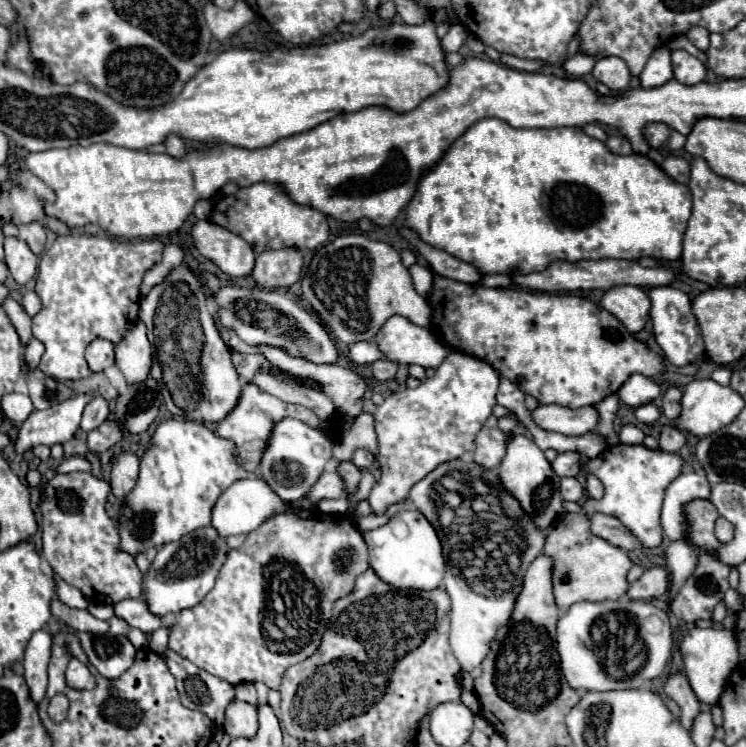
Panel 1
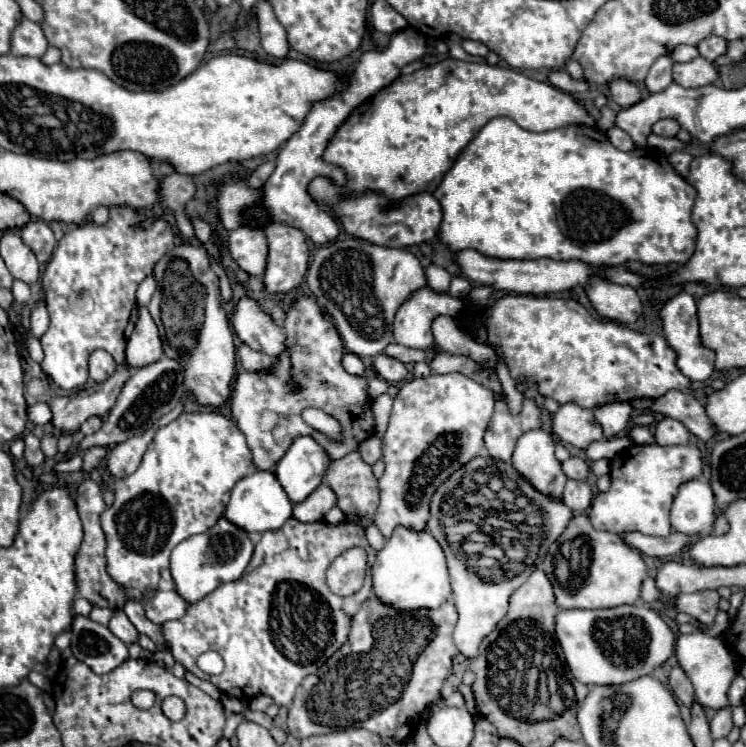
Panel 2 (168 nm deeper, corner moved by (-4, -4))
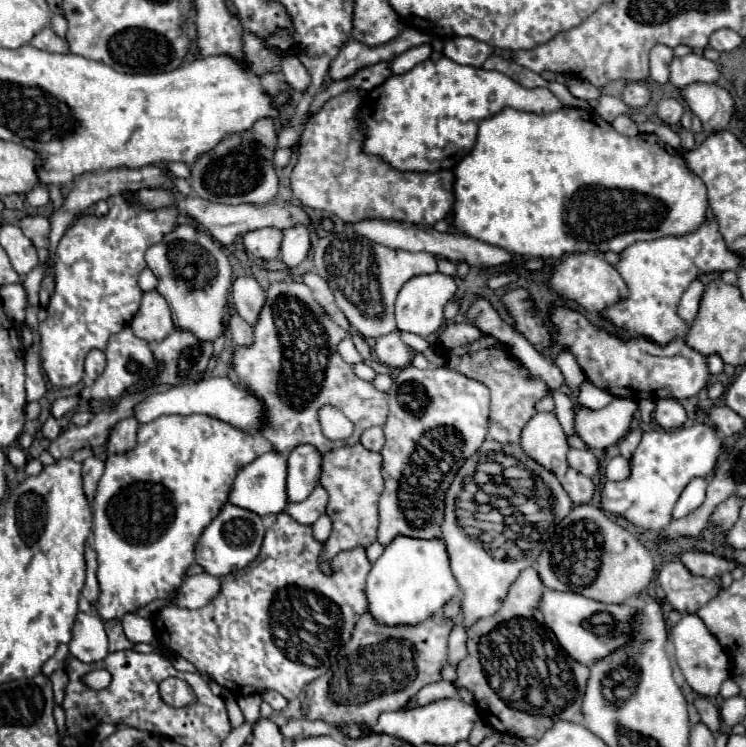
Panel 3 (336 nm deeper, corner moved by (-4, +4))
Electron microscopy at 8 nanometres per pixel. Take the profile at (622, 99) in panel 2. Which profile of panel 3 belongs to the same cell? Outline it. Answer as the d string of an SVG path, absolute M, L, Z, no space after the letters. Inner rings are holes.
M631 82L623 90L623 102L631 108L643 108L649 104L649 100L651 100L651 92L641 82Z

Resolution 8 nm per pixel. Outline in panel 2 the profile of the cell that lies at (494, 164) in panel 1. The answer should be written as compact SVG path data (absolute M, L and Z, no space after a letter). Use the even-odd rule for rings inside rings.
M493 118L489 120L477 136L465 146L465 150L459 154L455 160L453 168L445 174L443 182L439 188L433 192L435 198L441 204L443 210L443 220L439 226L439 240L451 250L451 252L461 252L465 248L473 248L481 252L487 258L499 258L499 260L537 260L537 258L553 258L553 260L583 260L595 266L609 264L609 266L619 266L629 260L637 260L643 264L685 264L693 250L695 250L695 236L697 230L691 224L691 210L697 192L693 186L683 180L667 162L667 156L659 150L633 150L633 152L621 152L617 150L605 134L601 134L595 128L585 128L585 126L567 126L567 128L557 128L549 132L529 132L517 126L511 118Z

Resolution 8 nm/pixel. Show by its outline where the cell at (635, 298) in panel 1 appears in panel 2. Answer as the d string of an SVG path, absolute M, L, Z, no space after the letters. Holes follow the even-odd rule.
M597 278L597 282L587 286L587 296L597 314L607 320L631 324L637 322L637 318L643 314L641 298L629 286L611 284L603 278Z

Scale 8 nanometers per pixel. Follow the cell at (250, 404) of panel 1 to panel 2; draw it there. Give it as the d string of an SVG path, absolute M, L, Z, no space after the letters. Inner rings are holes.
M311 298L295 300L289 306L283 324L287 348L285 354L277 358L275 370L267 374L241 372L235 380L231 396L233 422L247 438L257 470L273 470L279 458L291 446L293 438L301 434L315 438L327 450L329 458L337 460L357 450L357 446L375 430L375 418L367 396L367 378L353 376L341 366L341 356L345 352L343 342L337 328L321 312L317 302ZM303 408L321 408L325 414L333 416L341 424L341 440L333 440L327 434L307 426L301 418ZM277 428L281 428L281 438L275 436Z

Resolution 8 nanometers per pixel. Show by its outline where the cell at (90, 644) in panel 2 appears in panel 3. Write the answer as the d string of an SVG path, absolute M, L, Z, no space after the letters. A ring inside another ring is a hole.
M79 612L73 626L73 640L69 652L81 662L99 662L107 656L107 634L103 622L95 614Z

